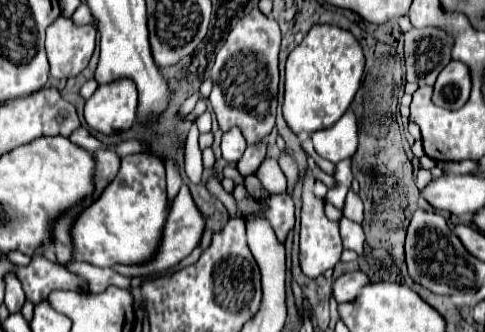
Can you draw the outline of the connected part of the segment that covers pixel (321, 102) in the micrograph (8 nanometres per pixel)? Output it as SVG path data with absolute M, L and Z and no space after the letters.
M313 25L305 39L289 53L285 65L285 99L283 99L283 117L293 133L313 133L317 129L331 127L351 105L363 77L365 55L353 33L335 25Z

